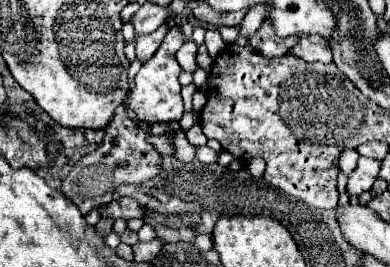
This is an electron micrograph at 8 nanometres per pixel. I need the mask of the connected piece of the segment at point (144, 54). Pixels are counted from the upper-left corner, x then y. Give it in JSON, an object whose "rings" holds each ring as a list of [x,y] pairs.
{"rings":[[[163,24],[153,34],[143,34],[143,36],[137,38],[137,58],[141,62],[149,60],[157,52],[157,48],[159,48],[163,36],[167,34],[167,30],[169,30],[169,24]]]}

